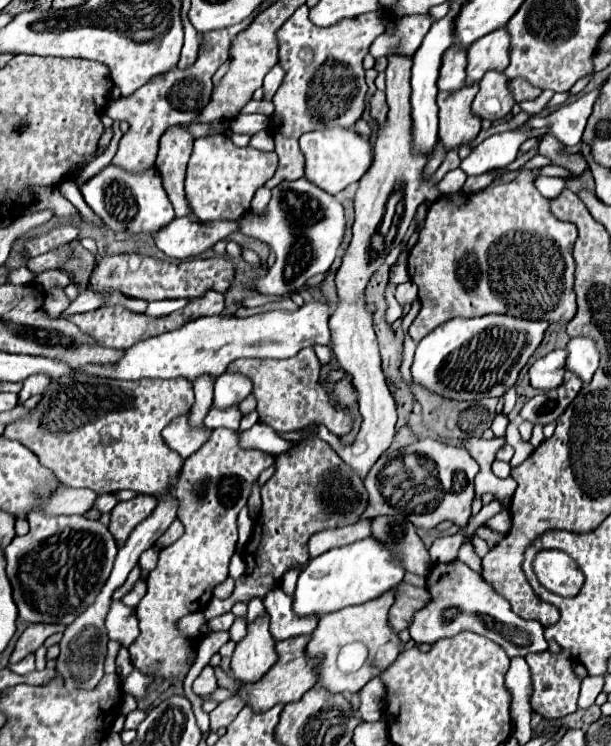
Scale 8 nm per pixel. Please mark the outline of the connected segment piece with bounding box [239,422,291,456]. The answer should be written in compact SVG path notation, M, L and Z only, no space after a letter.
M257 422L253 428L239 432L239 446L243 450L263 450L263 452L275 456L275 454L289 450L291 442L287 442L285 438L275 434L269 426L263 426Z

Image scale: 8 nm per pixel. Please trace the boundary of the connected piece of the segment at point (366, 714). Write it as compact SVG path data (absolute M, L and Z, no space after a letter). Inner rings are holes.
M371 678L361 690L359 690L361 708L359 714L367 722L383 720L383 682L379 678Z

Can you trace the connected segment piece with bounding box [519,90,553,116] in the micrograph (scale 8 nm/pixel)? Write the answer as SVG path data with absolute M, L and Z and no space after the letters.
M543 90L539 98L535 98L535 100L527 100L527 102L521 102L519 106L521 106L523 112L527 112L529 116L533 116L533 114L539 114L539 112L545 108L545 104L551 100L551 96L553 96L551 90Z

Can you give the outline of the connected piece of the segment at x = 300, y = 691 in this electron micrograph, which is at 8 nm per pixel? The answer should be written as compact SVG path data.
M297 636L291 640L283 640L275 644L275 652L279 656L277 664L271 666L265 676L253 684L249 682L237 682L239 690L235 692L247 706L251 706L255 712L263 712L273 708L275 704L289 704L297 702L309 688L315 686L315 662L305 658L305 646L309 642L309 636Z

